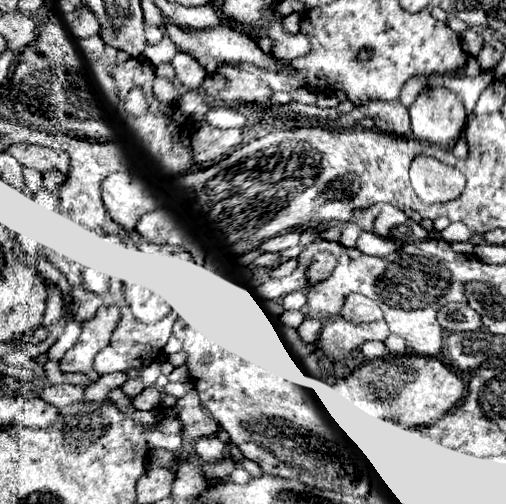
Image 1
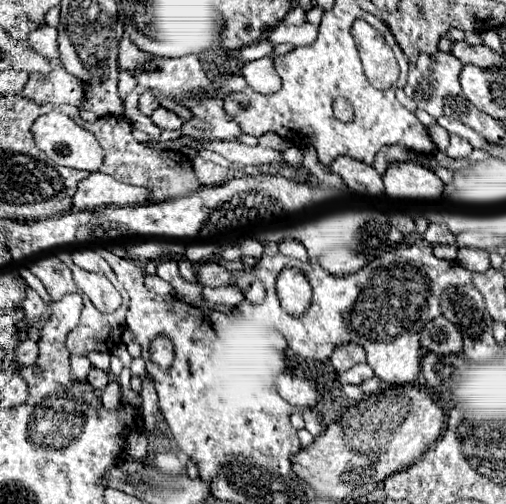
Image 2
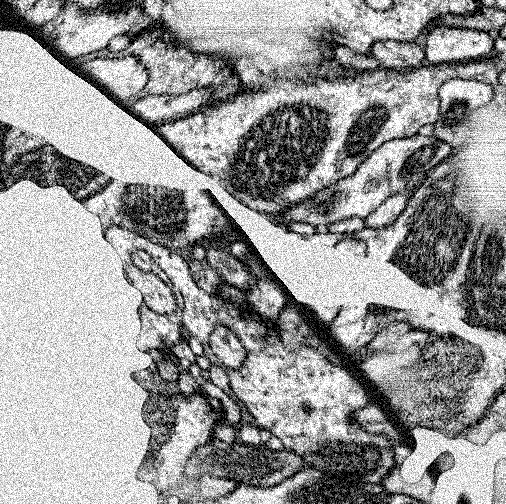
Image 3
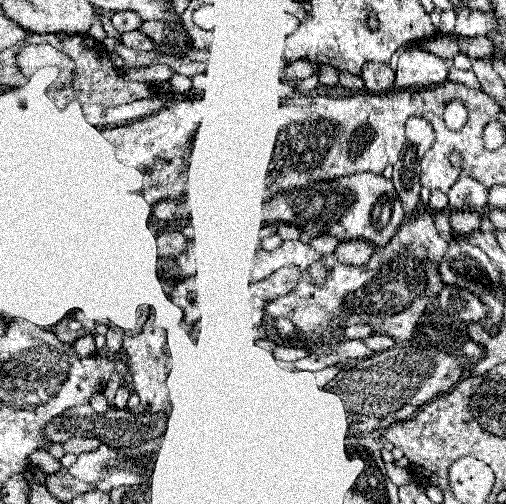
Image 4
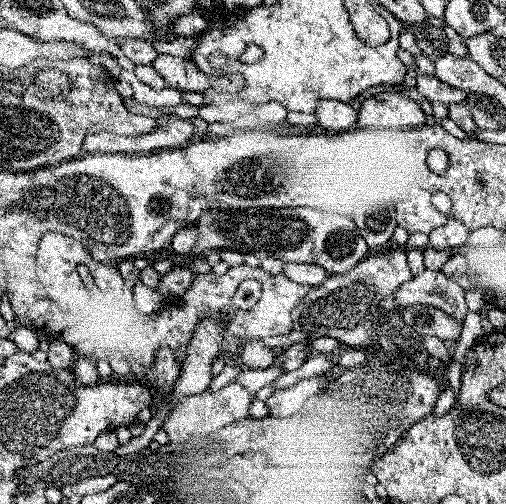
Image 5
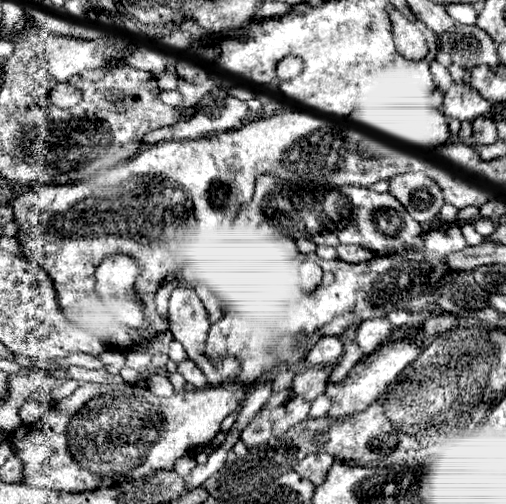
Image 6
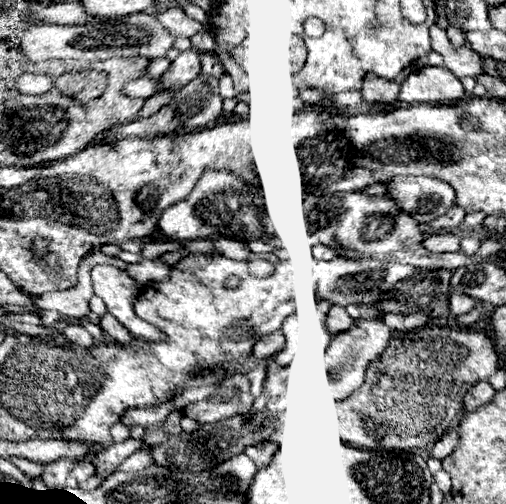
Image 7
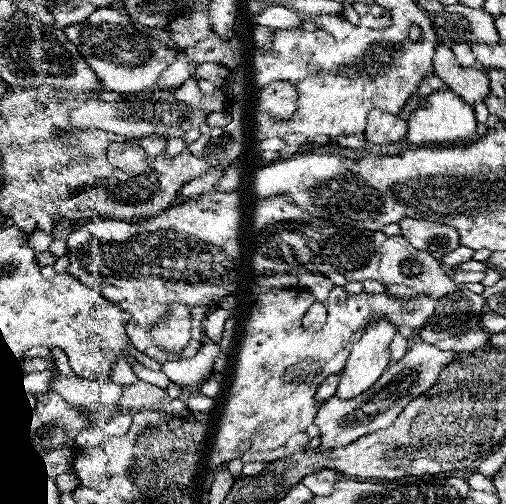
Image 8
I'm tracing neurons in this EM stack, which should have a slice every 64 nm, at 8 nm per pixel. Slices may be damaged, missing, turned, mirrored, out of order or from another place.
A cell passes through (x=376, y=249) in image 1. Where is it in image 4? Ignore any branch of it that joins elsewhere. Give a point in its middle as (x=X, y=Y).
(x=356, y=252)

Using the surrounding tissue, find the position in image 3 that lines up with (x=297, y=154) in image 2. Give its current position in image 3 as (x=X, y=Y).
(x=330, y=52)

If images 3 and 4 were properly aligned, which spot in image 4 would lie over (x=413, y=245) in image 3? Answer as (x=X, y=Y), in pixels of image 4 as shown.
(x=379, y=288)

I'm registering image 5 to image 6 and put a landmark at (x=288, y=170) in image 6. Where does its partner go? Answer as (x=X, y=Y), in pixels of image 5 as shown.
(x=240, y=191)

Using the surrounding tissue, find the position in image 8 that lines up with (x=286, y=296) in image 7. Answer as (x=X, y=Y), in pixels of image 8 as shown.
(x=359, y=328)

